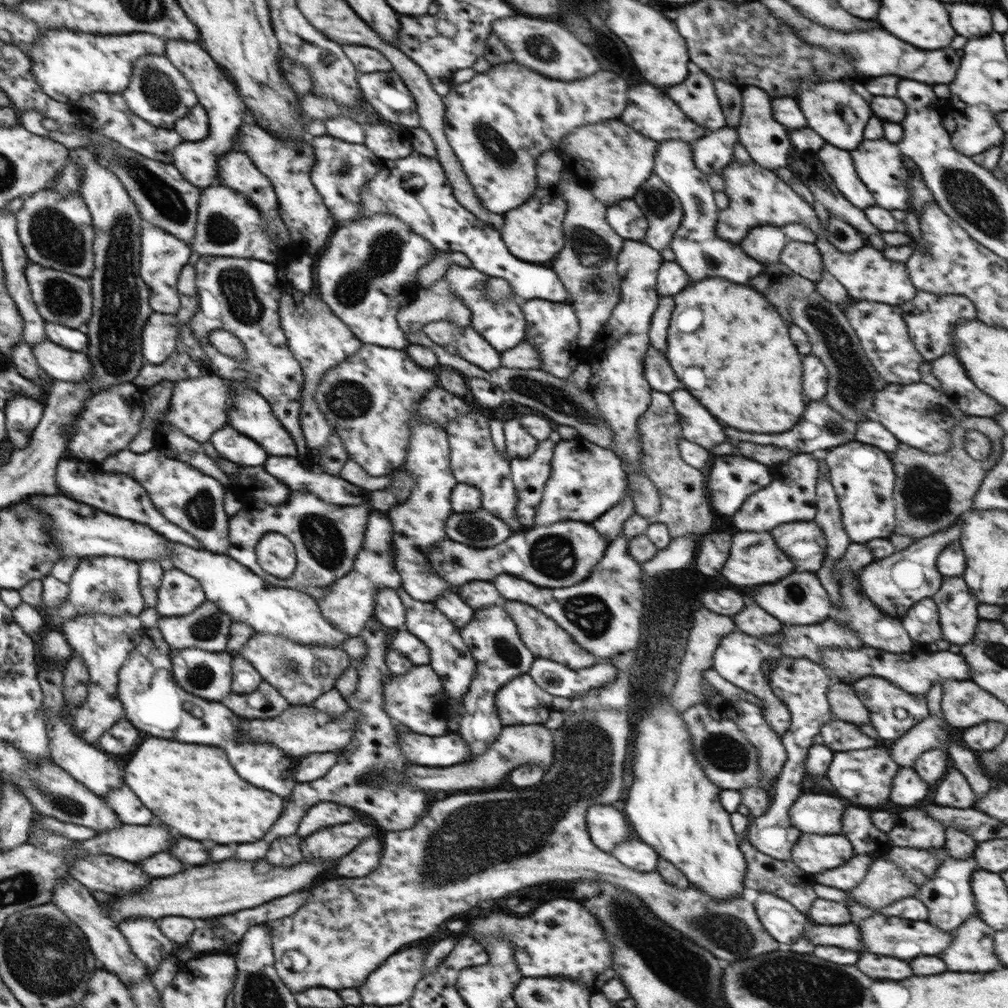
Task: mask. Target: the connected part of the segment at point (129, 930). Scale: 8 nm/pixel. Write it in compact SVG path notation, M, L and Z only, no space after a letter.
M129 919L118 924L136 956L156 972L158 965L173 955L177 946L168 940L152 920Z

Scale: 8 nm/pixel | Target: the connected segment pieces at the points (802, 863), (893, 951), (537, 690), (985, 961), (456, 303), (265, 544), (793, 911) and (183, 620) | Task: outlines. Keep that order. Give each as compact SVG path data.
M802 833L791 848L791 861L805 873L817 875L846 864L855 852L848 837Z
M876 914L876 916L870 916L868 920L862 920L858 924L858 928L862 932L862 944L864 944L866 952L880 954L880 956L894 956L900 960L910 960L910 958L916 958L920 954L934 956L934 954L942 952L954 936L954 932L942 932L942 930L930 926L928 922L902 920L896 916L882 916L882 914Z
M528 674L515 676L496 693L496 712L504 727L516 725L544 725L552 710L553 696L540 688Z
M977 916L968 918L940 958L952 972L992 972L1004 968L994 956L994 930Z
M446 277L419 288L408 304L397 314L399 327L406 334L420 332L425 324L447 320L461 327L471 326L470 309L450 288Z
M280 532L265 534L256 544L257 562L262 570L278 578L288 578L297 566L295 544Z
M760 891L754 902L756 915L765 930L782 946L794 944L802 926L810 923L807 915L800 914L798 909L787 900Z
M206 599L195 611L179 617L159 617L158 628L172 651L183 648L201 648L208 652L224 652L229 639L231 616L220 607Z

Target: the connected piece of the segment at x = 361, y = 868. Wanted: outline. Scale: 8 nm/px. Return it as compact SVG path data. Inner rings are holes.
M378 836L365 838L358 846L345 854L344 858L338 860L334 870L338 876L348 876L348 878L366 876L378 866L380 854L382 854L382 844Z

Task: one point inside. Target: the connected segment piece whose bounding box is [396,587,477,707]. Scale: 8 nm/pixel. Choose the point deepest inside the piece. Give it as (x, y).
(451, 659)

